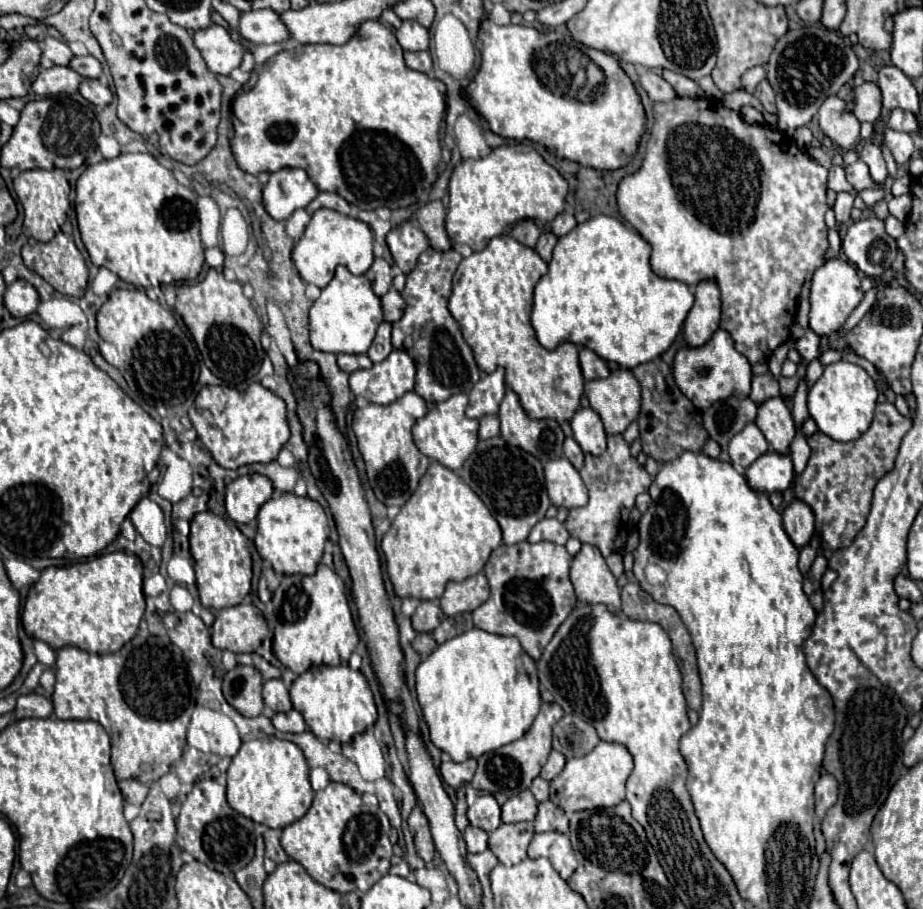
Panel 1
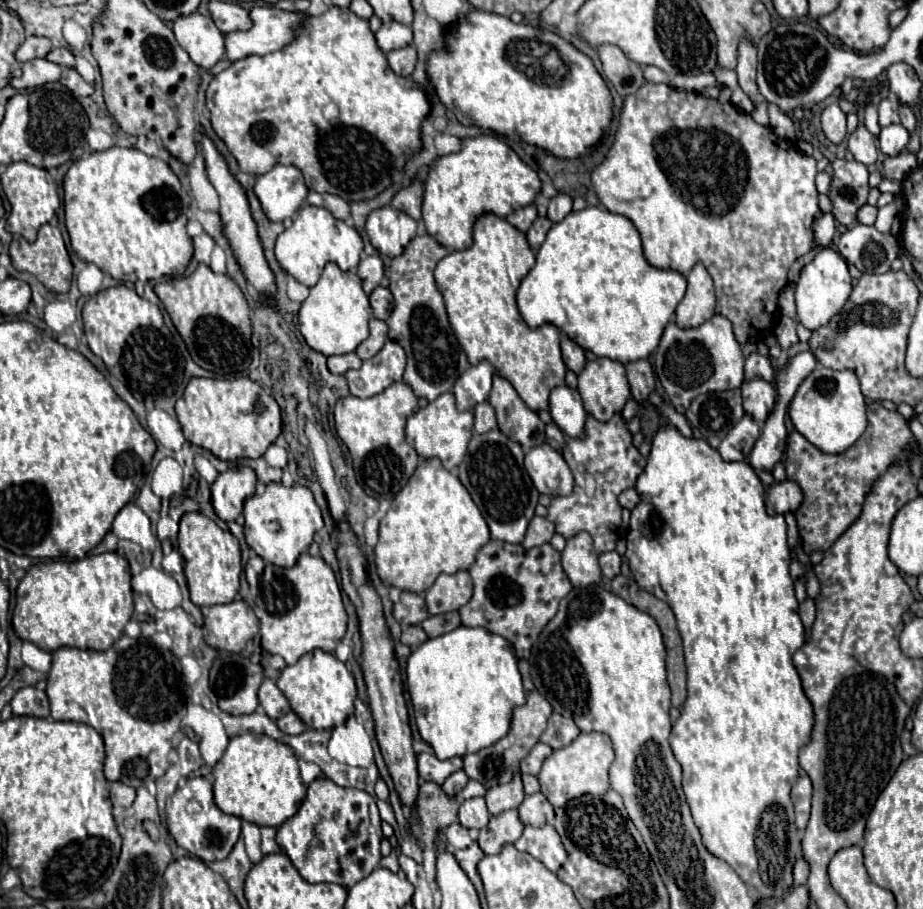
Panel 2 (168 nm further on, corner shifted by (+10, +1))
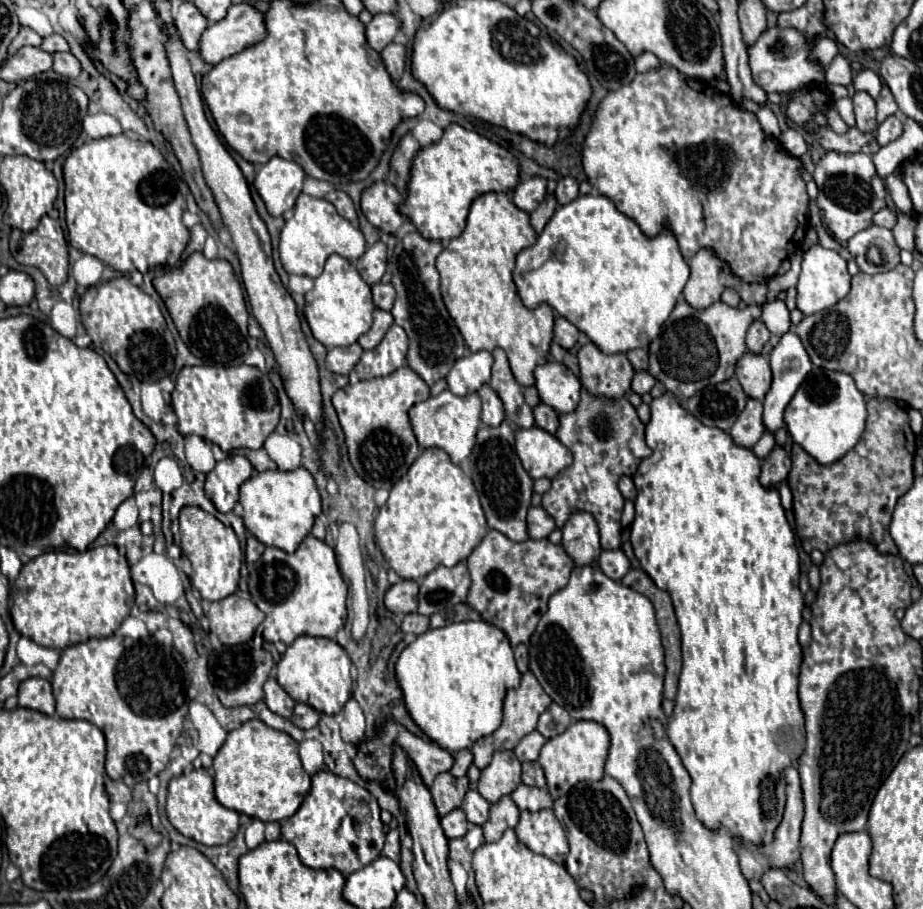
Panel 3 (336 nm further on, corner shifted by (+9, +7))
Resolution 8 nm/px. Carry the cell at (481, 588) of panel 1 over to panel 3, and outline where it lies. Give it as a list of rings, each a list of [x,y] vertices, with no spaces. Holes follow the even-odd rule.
[[[459,562],[451,568],[437,566],[421,582],[417,612],[431,616],[459,602],[465,602],[469,588],[471,588],[471,578],[465,562]]]

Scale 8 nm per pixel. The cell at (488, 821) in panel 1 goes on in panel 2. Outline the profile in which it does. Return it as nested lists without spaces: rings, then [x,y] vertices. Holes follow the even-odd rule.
[[[470,798],[470,800],[462,800],[460,804],[460,824],[464,828],[484,828],[490,820],[490,812],[486,808],[484,798]]]

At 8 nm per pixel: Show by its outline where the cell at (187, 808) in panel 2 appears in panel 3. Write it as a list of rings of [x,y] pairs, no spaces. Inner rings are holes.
[[[205,768],[193,770],[189,774],[181,774],[169,782],[167,794],[167,816],[169,822],[187,838],[193,838],[205,846],[221,846],[233,840],[239,830],[239,814],[221,806],[215,798],[213,778]]]

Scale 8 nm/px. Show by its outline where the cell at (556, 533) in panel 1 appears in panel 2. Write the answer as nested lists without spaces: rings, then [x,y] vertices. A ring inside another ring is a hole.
[[[534,516],[532,522],[528,524],[528,532],[524,538],[524,548],[534,548],[534,546],[542,546],[546,542],[550,542],[550,538],[554,536],[554,524],[548,518],[542,516]]]

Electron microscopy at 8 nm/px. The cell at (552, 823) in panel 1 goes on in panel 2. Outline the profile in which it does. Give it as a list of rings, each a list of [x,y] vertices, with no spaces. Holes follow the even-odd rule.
[[[542,792],[526,796],[518,806],[518,812],[520,812],[520,820],[530,826],[542,826],[544,822],[548,824],[554,822],[554,808]]]

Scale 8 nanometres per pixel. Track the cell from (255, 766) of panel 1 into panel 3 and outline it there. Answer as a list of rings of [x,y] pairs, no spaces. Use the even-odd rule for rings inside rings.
[[[249,720],[229,732],[211,768],[217,800],[225,808],[263,822],[281,822],[293,816],[311,788],[311,778],[301,766],[297,748],[299,744],[289,734],[269,728],[261,720]]]

